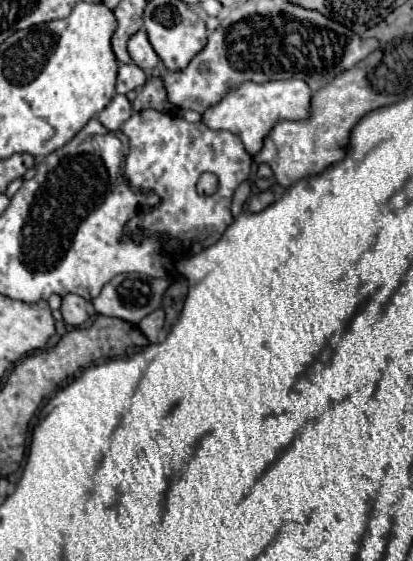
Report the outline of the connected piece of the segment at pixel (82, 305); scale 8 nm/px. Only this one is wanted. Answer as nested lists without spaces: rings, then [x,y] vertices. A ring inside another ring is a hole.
[[[64,295],[62,297],[62,317],[64,323],[72,325],[72,327],[80,327],[84,325],[84,321],[90,317],[90,301],[80,297],[80,295]]]

